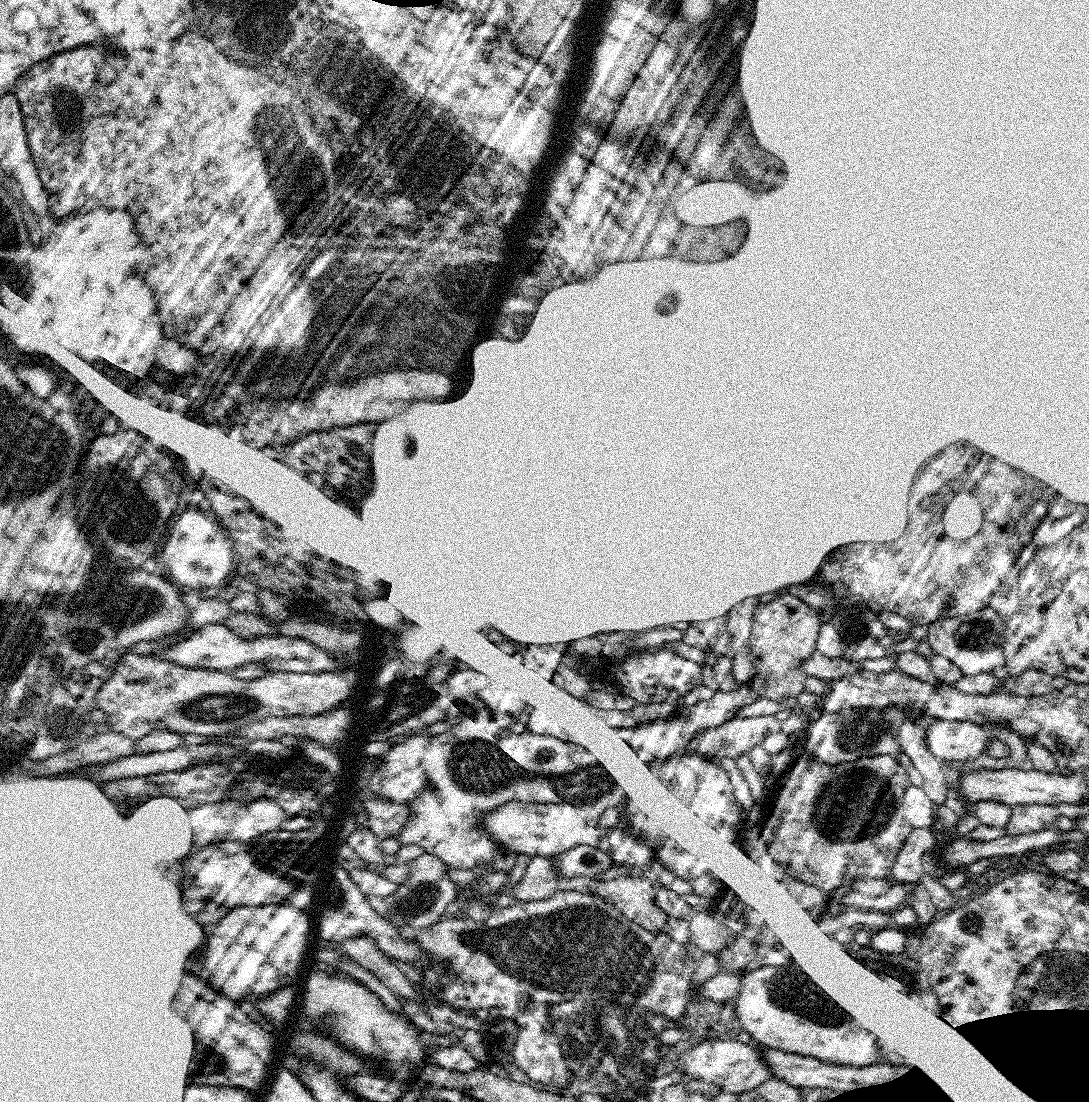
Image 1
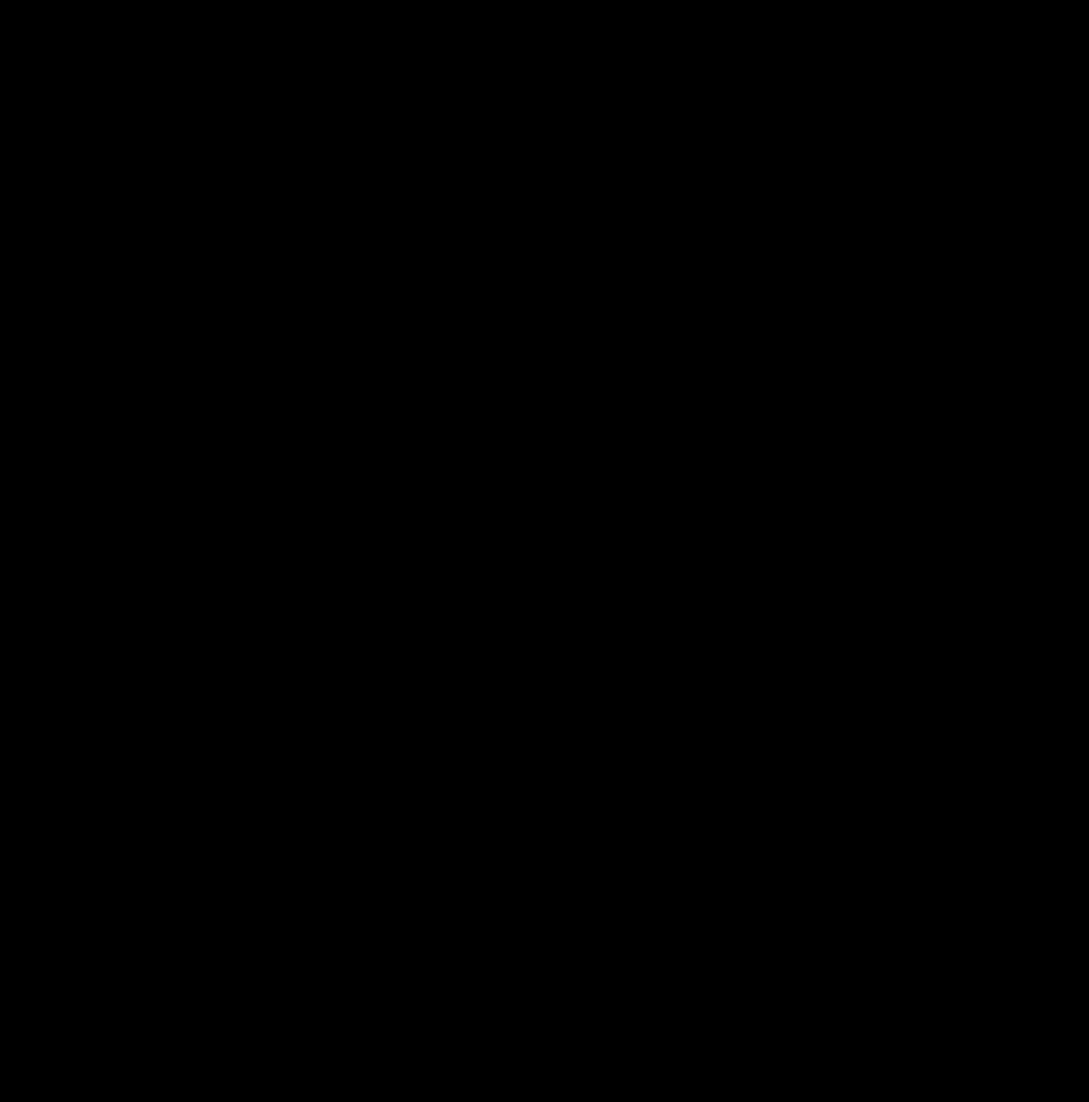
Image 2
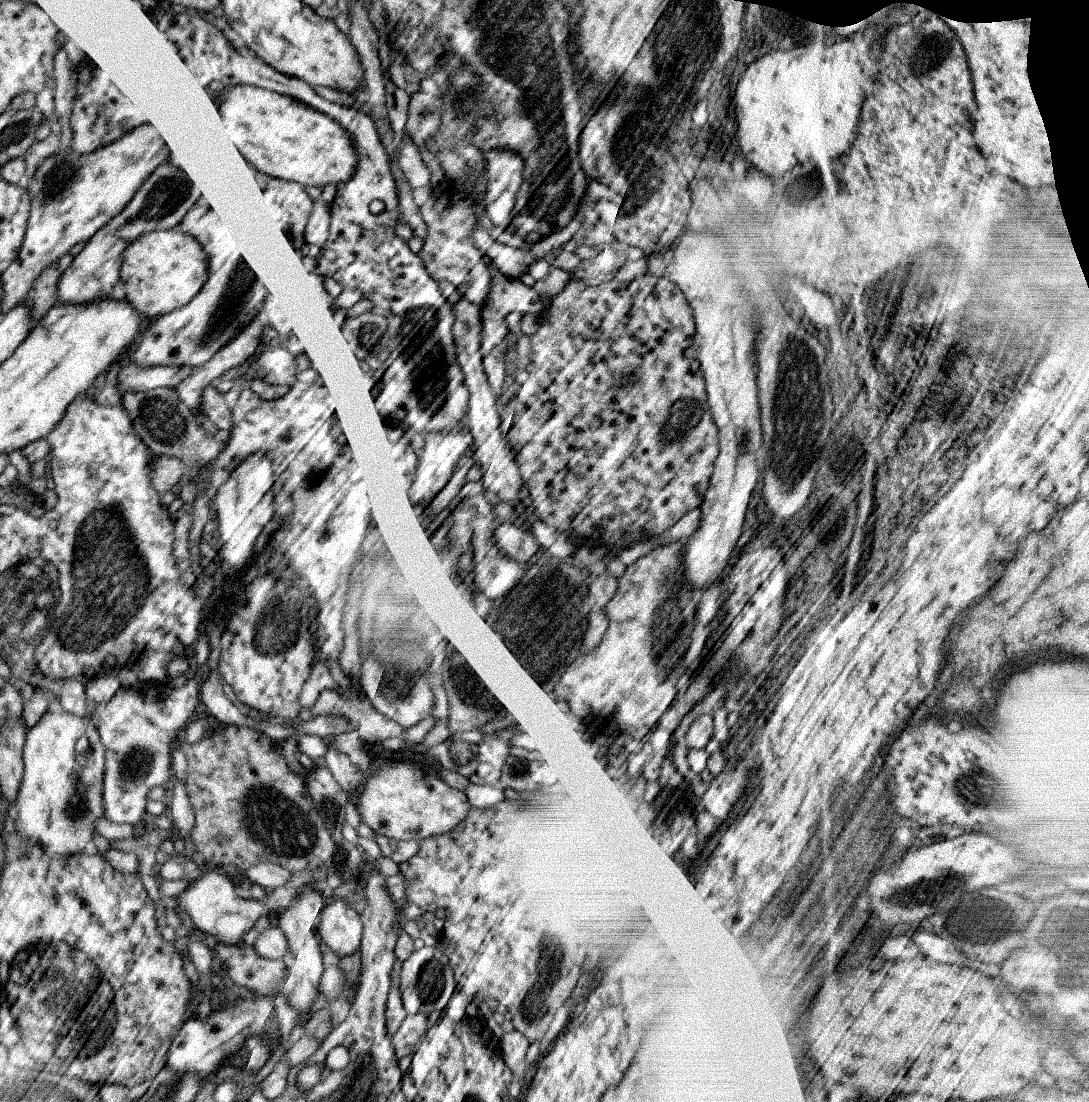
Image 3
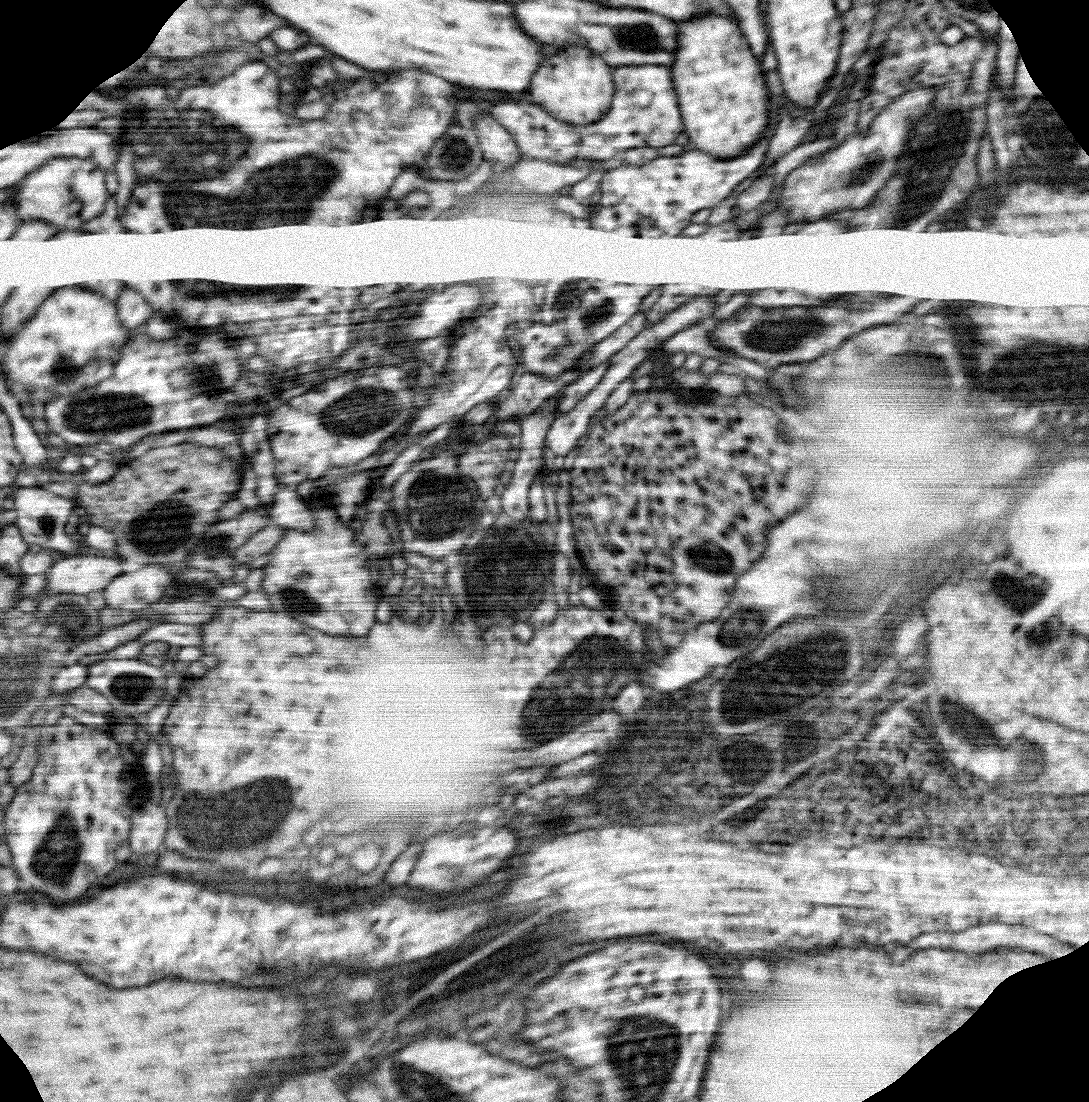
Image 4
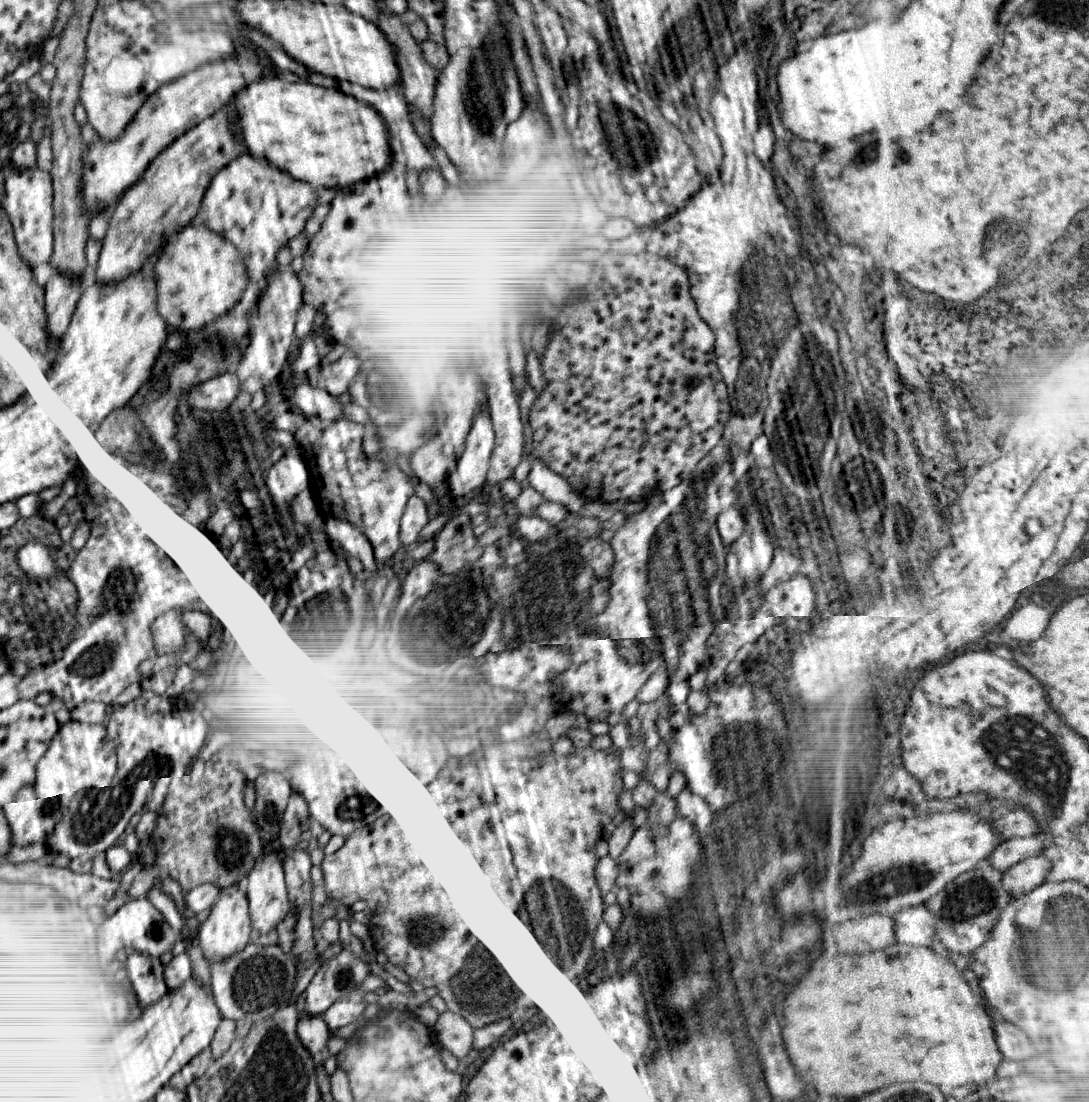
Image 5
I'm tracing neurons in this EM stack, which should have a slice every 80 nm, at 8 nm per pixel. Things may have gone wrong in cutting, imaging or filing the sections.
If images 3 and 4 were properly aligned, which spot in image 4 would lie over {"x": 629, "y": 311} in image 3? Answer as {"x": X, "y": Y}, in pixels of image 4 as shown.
{"x": 758, "y": 447}

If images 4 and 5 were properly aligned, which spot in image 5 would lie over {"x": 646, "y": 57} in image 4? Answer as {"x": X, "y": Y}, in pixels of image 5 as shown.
{"x": 213, "y": 173}

